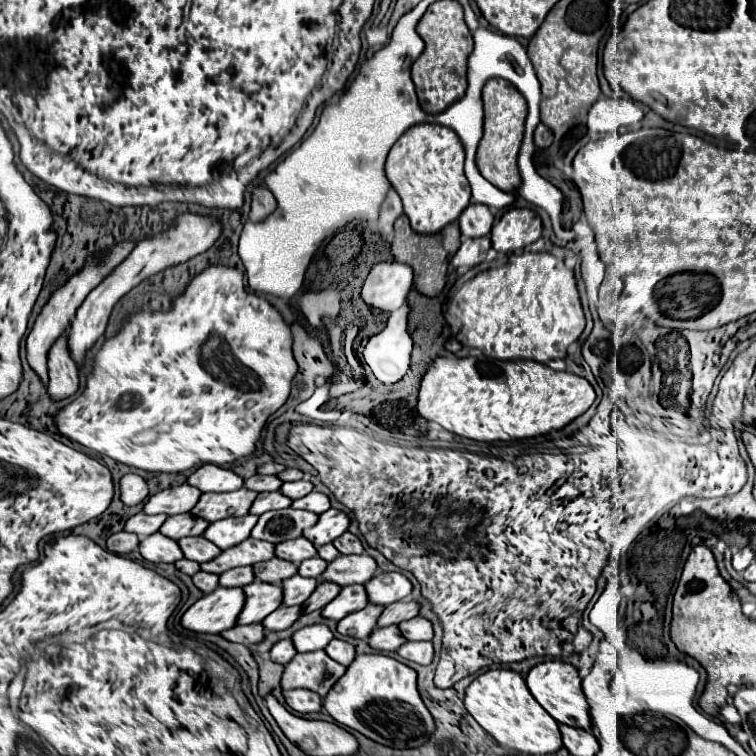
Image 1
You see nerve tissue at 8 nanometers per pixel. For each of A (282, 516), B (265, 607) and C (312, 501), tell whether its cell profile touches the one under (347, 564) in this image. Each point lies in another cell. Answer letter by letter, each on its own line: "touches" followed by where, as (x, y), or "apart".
A: apart
B: apart
C: apart

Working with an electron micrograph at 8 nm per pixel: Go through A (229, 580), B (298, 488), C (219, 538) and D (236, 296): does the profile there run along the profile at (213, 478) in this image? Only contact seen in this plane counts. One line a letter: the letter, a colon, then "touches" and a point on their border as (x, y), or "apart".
A: apart
B: apart
C: apart
D: touches (214, 464)

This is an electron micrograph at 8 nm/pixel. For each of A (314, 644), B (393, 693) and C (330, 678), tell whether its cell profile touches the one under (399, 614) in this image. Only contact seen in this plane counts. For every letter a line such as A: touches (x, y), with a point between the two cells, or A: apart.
A: apart
B: apart
C: apart

